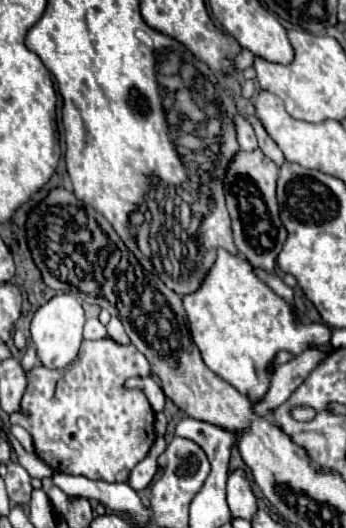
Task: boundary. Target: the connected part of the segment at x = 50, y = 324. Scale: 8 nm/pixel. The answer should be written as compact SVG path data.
M57 293L53 299L49 299L43 307L37 309L31 321L31 339L37 347L37 355L45 367L51 369L63 369L67 367L83 341L83 323L85 323L85 313L81 303L69 295L69 293Z

